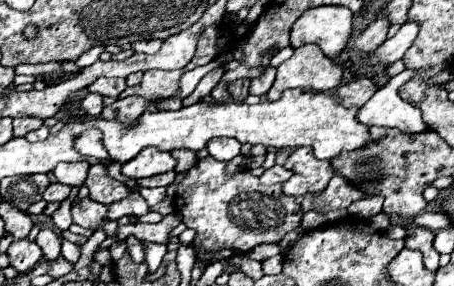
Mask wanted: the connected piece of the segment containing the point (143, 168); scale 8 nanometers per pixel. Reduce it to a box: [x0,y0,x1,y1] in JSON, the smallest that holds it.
[121,147,177,179]

